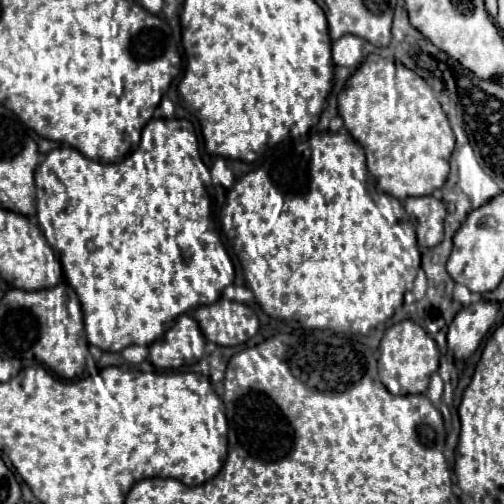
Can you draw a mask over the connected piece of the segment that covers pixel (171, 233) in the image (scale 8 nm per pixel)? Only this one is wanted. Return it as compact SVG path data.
M152 119L141 132L139 148L131 152L123 162L117 162L117 164L99 164L69 146L57 148L45 156L43 164L39 164L39 168L35 170L37 220L39 220L39 228L45 234L49 246L53 248L55 256L59 256L59 260L61 260L65 280L75 288L75 292L79 296L85 334L89 344L95 344L105 352L121 352L123 348L127 348L131 344L149 346L155 340L159 340L159 336L163 336L163 332L167 332L167 328L171 328L171 324L181 314L185 314L191 308L203 306L203 304L213 304L215 300L219 300L221 292L227 286L231 286L234 282L234 268L240 261L231 258L228 250L223 248L219 230L211 218L210 185L210 170L199 153L193 124L185 119Z

